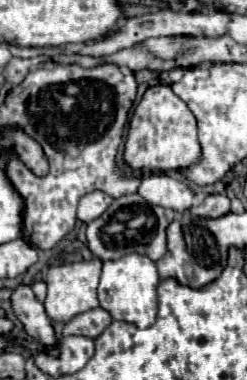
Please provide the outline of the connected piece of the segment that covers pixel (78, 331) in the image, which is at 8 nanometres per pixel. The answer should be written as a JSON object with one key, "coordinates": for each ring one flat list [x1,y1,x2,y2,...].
{"coordinates":[[93,308,87,312,81,312,73,316,69,322,63,326,63,336,87,336,87,338,97,338,111,322,111,316,107,310]]}

